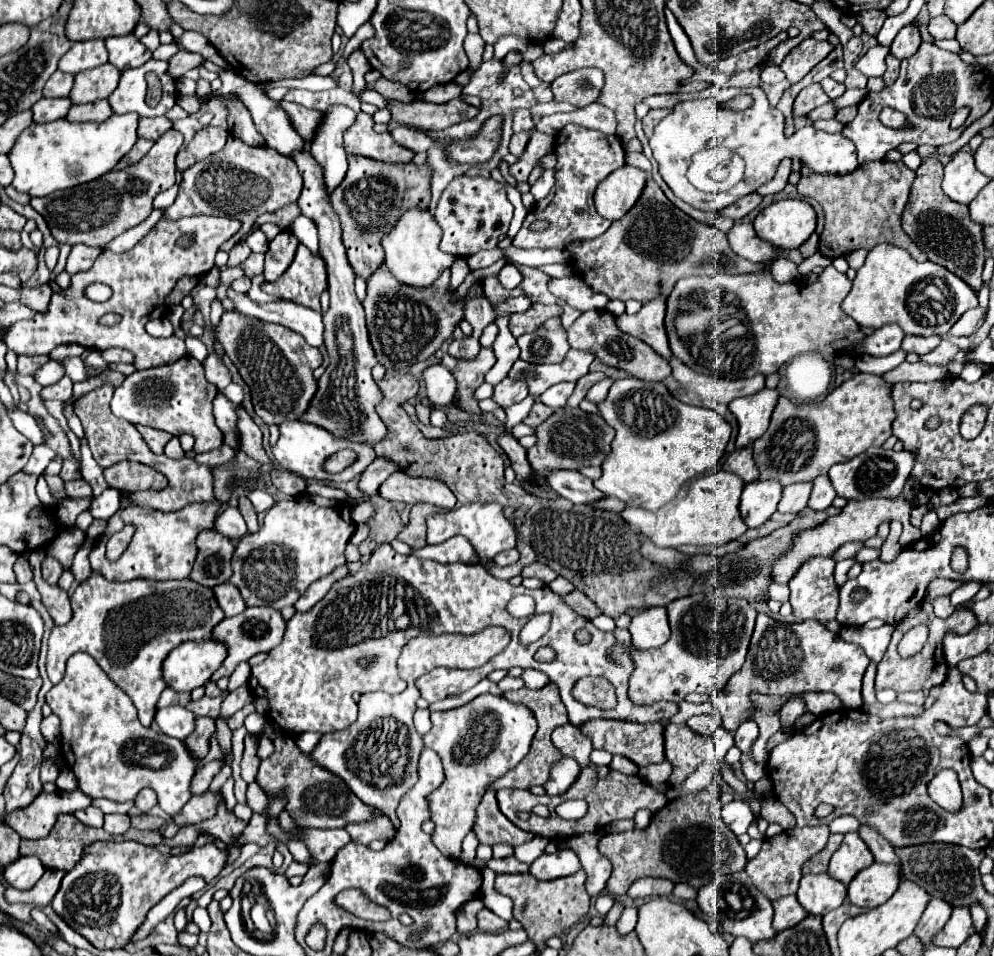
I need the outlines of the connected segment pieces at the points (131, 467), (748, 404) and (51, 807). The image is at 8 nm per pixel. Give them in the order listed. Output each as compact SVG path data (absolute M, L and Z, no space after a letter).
M122 460L106 468L104 478L110 484L110 488L130 490L130 492L164 490L168 486L168 480L166 476L162 476L162 473L146 464L130 462L130 460Z
M764 388L762 392L756 392L754 396L736 398L728 404L730 412L736 416L740 426L736 448L750 446L756 438L760 438L766 432L776 400L778 400L778 392Z
M56 790L54 794L40 792L34 798L34 802L28 804L26 808L18 808L10 812L6 822L20 834L20 838L38 840L48 836L58 814L74 814L76 810L88 808L90 804L92 804L92 798L78 790L74 792Z

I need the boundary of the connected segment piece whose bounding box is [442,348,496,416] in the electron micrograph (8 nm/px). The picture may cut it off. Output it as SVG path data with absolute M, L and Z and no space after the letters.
M482 348L474 360L456 360L448 354L442 358L442 366L446 366L452 372L458 384L456 408L474 416L482 416L478 402L474 400L474 390L484 382L484 374L494 366L494 362L496 358L492 348Z

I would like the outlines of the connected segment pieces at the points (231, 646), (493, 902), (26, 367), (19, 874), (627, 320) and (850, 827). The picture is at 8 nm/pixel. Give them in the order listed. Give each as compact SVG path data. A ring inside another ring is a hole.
M264 606L264 608L246 608L242 614L232 616L232 618L224 618L220 624L214 626L214 632L210 636L210 640L218 640L226 646L228 656L222 662L222 666L216 670L216 676L212 676L212 680L220 680L222 676L230 676L234 672L234 668L238 666L238 662L242 660L250 660L254 654L258 652L270 652L272 648L276 648L282 640L282 632L286 630L286 622L282 620L280 612Z
M486 866L482 870L482 878L484 878L484 884L482 884L482 902L484 902L484 908L492 910L496 916L504 918L504 920L510 920L512 918L512 900L498 894L494 890L494 872Z
M18 356L18 374L34 376L40 366L44 366L50 356Z
M22 856L16 862L12 862L10 868L6 866L4 880L18 890L32 890L44 874L44 870L44 864L36 856Z
M656 296L654 300L644 304L640 312L618 316L618 328L626 330L628 334L634 334L642 342L646 342L654 352L658 352L664 360L670 362L674 354L668 344L664 316L666 316L666 296Z
M842 816L842 818L836 818L832 824L830 824L830 830L832 832L838 832L838 834L848 834L848 832L854 832L858 830L860 824L858 820L854 820L852 816Z

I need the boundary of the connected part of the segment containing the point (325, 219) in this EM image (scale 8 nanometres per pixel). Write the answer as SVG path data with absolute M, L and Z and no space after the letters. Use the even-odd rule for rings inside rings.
M302 152L294 156L294 162L298 164L298 170L304 178L304 188L298 198L298 206L304 216L312 218L318 226L320 234L320 256L326 262L326 274L328 274L328 292L330 292L330 306L322 314L324 316L324 346L328 350L330 364L326 372L318 380L318 390L314 398L310 400L308 410L302 414L302 422L316 424L328 432L332 432L336 438L350 438L350 442L358 444L370 444L376 446L388 436L388 428L382 422L382 418L376 414L376 406L382 402L382 390L372 380L370 370L374 368L374 350L370 348L368 332L364 326L364 306L356 300L354 294L354 272L346 260L346 250L340 240L342 228L340 220L332 208L332 204L326 200L326 188L322 188L322 168L318 168L318 162L312 158L310 152ZM346 334L352 334L352 352L348 352Z

